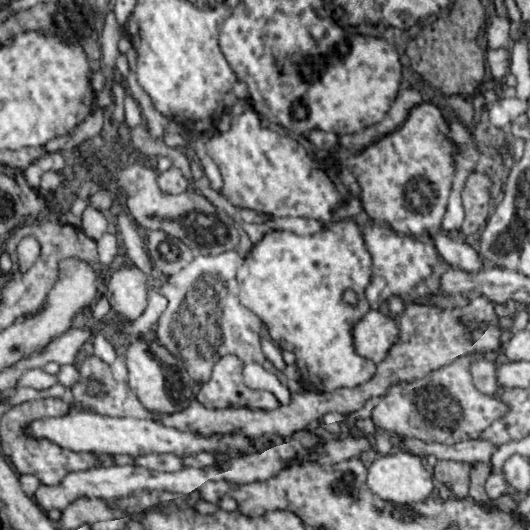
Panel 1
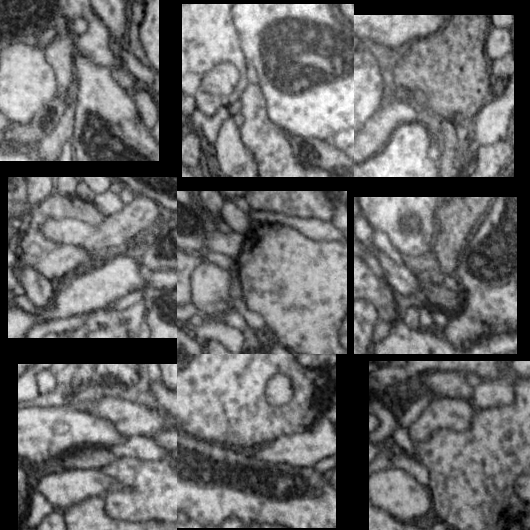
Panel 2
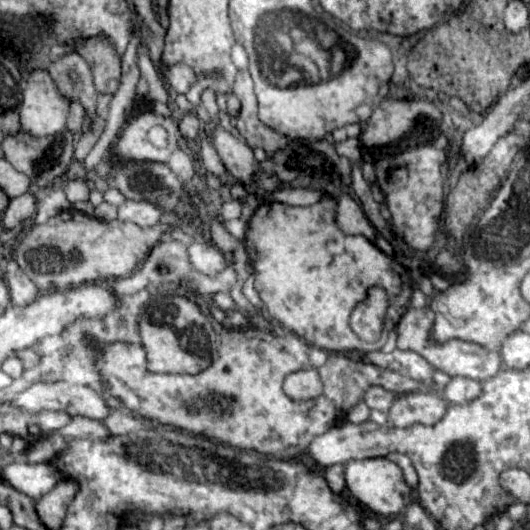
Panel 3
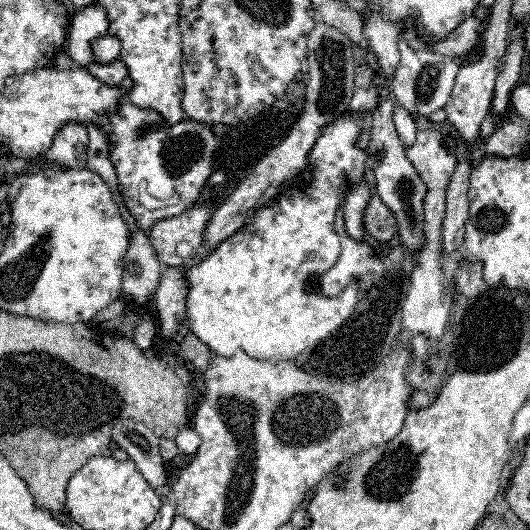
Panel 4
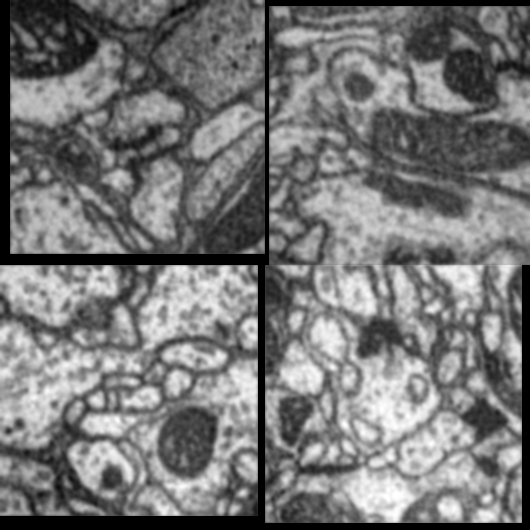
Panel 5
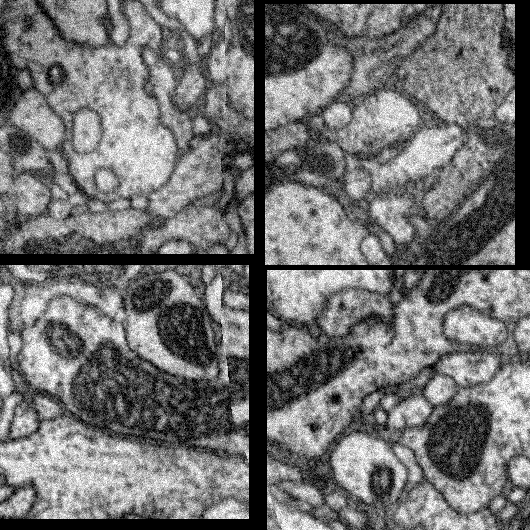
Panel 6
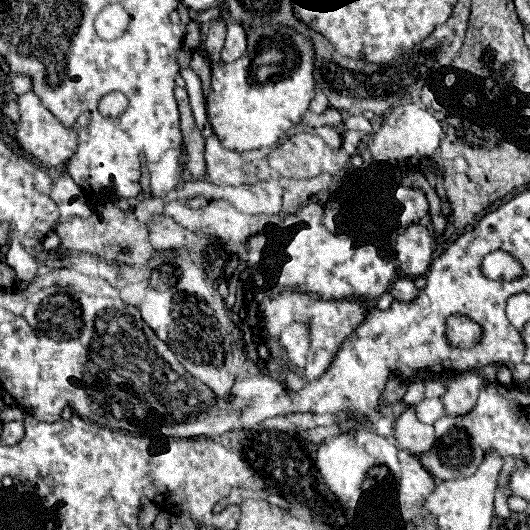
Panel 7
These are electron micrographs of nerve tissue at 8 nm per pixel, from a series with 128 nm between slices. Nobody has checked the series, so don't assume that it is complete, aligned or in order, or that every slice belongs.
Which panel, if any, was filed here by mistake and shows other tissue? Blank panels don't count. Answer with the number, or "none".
4

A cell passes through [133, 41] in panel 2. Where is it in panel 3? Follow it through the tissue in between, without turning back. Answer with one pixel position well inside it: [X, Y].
[180, 77]

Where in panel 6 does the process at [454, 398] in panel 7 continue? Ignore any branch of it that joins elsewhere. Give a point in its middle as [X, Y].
[469, 370]

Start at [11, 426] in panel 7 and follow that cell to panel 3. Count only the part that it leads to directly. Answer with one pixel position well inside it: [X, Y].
[78, 428]

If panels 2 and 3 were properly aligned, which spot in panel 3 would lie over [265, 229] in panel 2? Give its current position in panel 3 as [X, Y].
[272, 215]

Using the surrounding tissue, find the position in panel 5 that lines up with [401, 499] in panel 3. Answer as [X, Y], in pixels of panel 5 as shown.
[129, 484]

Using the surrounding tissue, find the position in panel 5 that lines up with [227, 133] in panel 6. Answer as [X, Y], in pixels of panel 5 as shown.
[497, 417]

